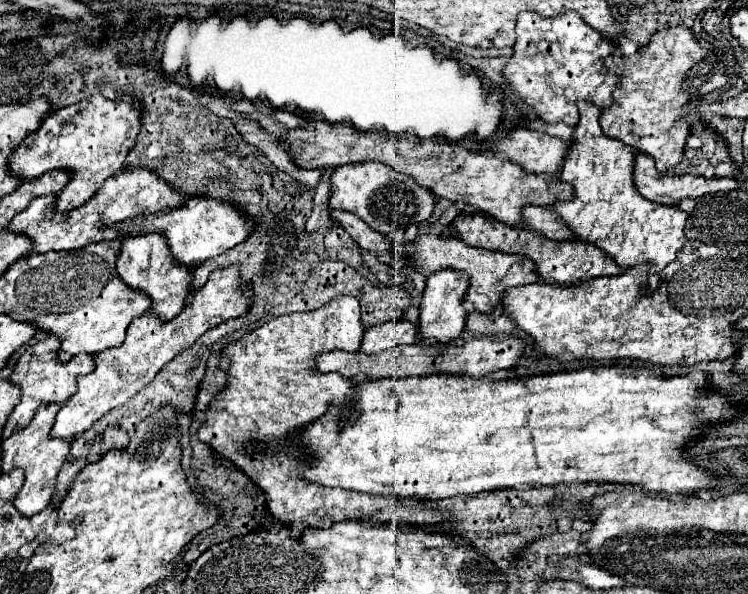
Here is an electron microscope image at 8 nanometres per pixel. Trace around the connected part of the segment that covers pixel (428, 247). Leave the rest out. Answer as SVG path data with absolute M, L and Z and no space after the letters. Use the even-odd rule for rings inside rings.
M424 234L424 236L418 236L410 244L398 242L398 246L404 246L404 248L410 250L400 258L400 260L404 260L404 266L412 268L414 272L422 274L424 278L428 278L430 274L436 274L440 270L446 270L446 268L466 272L470 276L470 286L464 294L464 302L470 302L480 312L490 312L492 308L496 308L500 304L502 294L508 288L520 286L520 284L532 284L532 282L538 280L534 264L528 258L522 258L518 254L504 254L504 252L474 248L474 246L464 244L458 238L444 238L444 236Z

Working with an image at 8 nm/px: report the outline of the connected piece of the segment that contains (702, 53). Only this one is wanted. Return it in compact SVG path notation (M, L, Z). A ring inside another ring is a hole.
M682 24L664 26L652 36L648 46L634 56L608 56L604 66L618 76L618 84L612 94L612 106L602 110L602 132L652 156L660 172L670 172L682 160L686 138L690 134L688 122L682 118L682 106L692 96L708 96L730 82L732 76L722 64L724 58L726 56L720 54L708 54L708 50L702 48L694 34Z

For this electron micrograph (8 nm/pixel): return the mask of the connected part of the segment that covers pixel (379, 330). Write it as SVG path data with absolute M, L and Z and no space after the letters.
M404 318L392 320L392 322L382 322L382 324L376 324L368 330L364 330L364 336L360 340L360 352L374 354L380 350L394 348L398 344L414 344L416 336L418 336L416 326Z

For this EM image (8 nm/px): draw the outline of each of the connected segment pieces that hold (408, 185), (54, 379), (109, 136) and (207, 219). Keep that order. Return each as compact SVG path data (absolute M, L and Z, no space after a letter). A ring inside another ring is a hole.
M364 162L344 164L332 172L330 208L356 214L372 230L388 236L390 232L404 232L412 224L426 222L434 210L434 194L414 182L412 176L400 174L388 164Z
M46 336L44 340L28 346L26 352L20 354L12 374L10 374L10 382L20 386L22 390L22 396L20 396L20 402L16 404L16 408L12 410L12 414L8 416L10 420L10 426L6 424L2 436L8 438L12 432L24 428L30 424L34 412L38 406L46 406L46 404L64 404L78 388L76 388L76 378L82 376L82 374L88 374L94 370L94 362L92 362L92 356L90 354L76 354L76 358L72 358L72 362L66 362L66 364L58 364L56 362L56 350L60 346L60 340L54 338L54 336Z
M92 96L78 104L70 104L70 106L64 106L60 110L54 110L52 114L48 114L40 124L40 130L28 134L12 150L12 154L8 158L8 172L22 180L34 180L48 170L68 172L70 182L64 186L64 190L60 190L60 194L56 194L56 212L70 212L70 210L82 206L86 200L90 200L106 178L110 178L112 174L118 174L122 170L126 152L134 146L138 130L140 130L140 106L138 106L136 98L128 96L128 98L118 98L118 100L106 100L102 96Z
M198 198L192 202L192 206L176 206L172 210L156 212L152 216L142 216L142 218L120 224L120 232L126 238L150 234L150 232L162 234L170 248L172 260L180 266L200 264L208 258L214 258L214 256L226 252L228 248L234 248L248 236L248 230L252 230L252 222L248 218L244 218L240 212L236 212L230 204L224 204L224 202L212 200L212 198Z

